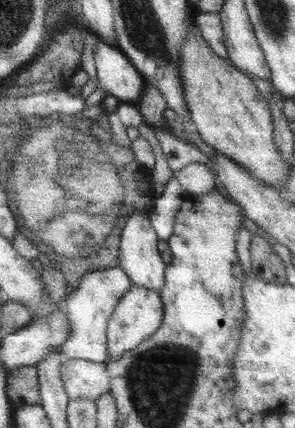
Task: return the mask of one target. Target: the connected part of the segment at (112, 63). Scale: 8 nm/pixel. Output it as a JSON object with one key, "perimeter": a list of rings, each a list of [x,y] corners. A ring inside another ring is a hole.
{"perimeter":[[[98,39],[94,60],[100,86],[104,88],[111,104],[136,104],[142,94],[145,79],[130,59],[119,48]]]}

